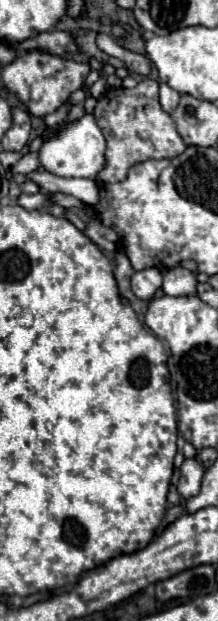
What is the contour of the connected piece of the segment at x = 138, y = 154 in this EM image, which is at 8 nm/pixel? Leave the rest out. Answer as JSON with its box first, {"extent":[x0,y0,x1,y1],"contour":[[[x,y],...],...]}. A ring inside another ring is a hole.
{"extent":[94,78,186,182],"contour":[[[142,78],[130,90],[106,90],[102,98],[98,98],[94,108],[94,118],[102,128],[108,150],[106,150],[106,168],[100,172],[98,180],[102,182],[122,182],[128,176],[128,170],[134,164],[146,160],[162,160],[176,158],[186,150],[184,140],[180,138],[176,124],[168,112],[162,110],[158,102],[158,82],[150,78]]]}

